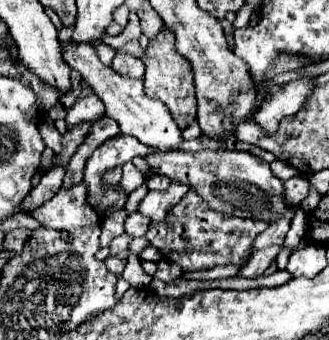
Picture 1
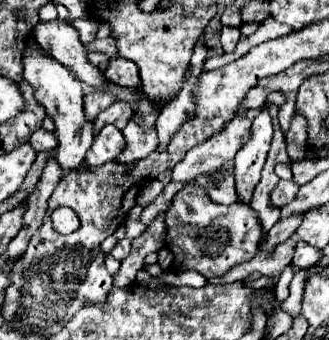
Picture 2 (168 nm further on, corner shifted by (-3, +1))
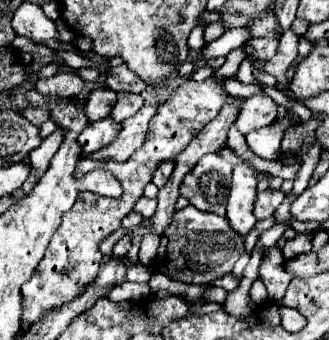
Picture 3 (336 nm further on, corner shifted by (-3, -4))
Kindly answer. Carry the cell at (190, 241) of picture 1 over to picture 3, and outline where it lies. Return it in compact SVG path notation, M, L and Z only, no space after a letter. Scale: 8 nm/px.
M190 204L184 210L174 212L174 220L170 228L164 232L164 244L158 248L158 258L162 262L170 262L176 266L176 270L162 270L174 280L190 284L208 284L232 272L236 260L246 252L244 242L246 238L236 234L228 226L226 216L200 212Z

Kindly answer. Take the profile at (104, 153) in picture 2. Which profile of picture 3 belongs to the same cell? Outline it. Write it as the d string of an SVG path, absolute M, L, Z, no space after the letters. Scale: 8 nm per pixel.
M102 118L98 122L90 122L88 130L84 130L84 134L80 134L80 146L84 150L84 154L92 154L98 152L100 148L112 144L116 140L120 132L120 124L112 122L110 118Z

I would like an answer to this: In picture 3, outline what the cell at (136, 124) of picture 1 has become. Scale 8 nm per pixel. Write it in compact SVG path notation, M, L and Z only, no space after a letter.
M24 2L20 10L16 10L12 18L12 28L16 30L18 36L26 36L38 44L46 44L46 42L50 44L58 40L56 24L50 18L46 18L40 6L32 6L28 2Z

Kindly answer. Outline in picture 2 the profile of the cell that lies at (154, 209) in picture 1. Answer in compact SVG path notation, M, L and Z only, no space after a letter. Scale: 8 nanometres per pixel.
M248 109L246 115L236 115L220 133L214 133L202 145L192 147L182 161L172 169L174 181L192 181L198 175L214 173L224 161L232 161L238 149L248 141L252 121L260 109Z

